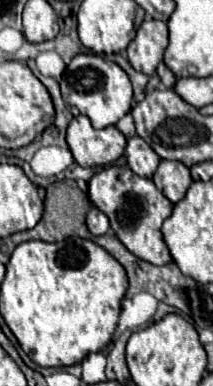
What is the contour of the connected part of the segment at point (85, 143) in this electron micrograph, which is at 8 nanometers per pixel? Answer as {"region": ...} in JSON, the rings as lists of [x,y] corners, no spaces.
{"region":[[[77,116],[67,128],[67,144],[77,164],[105,166],[123,156],[127,140],[117,126],[95,130],[87,116]]]}

